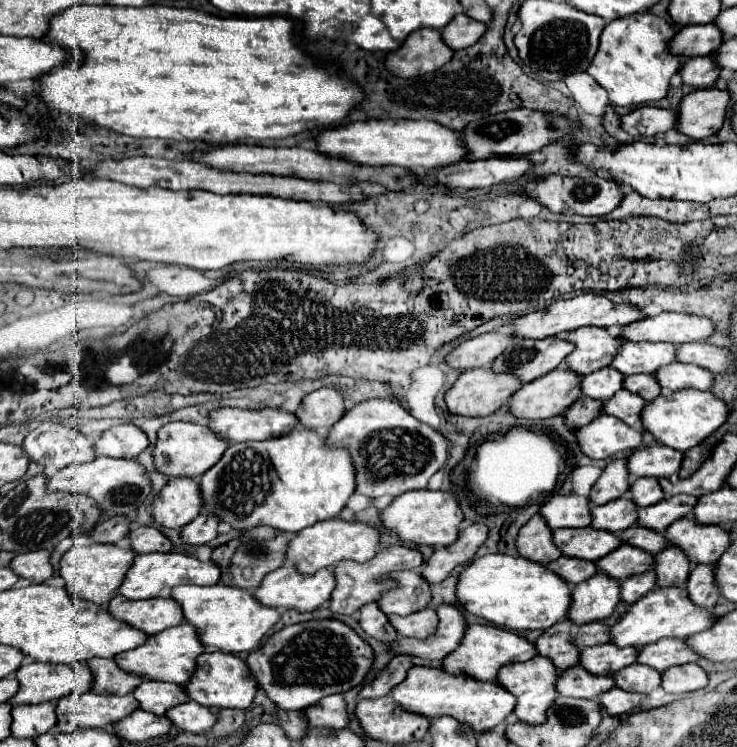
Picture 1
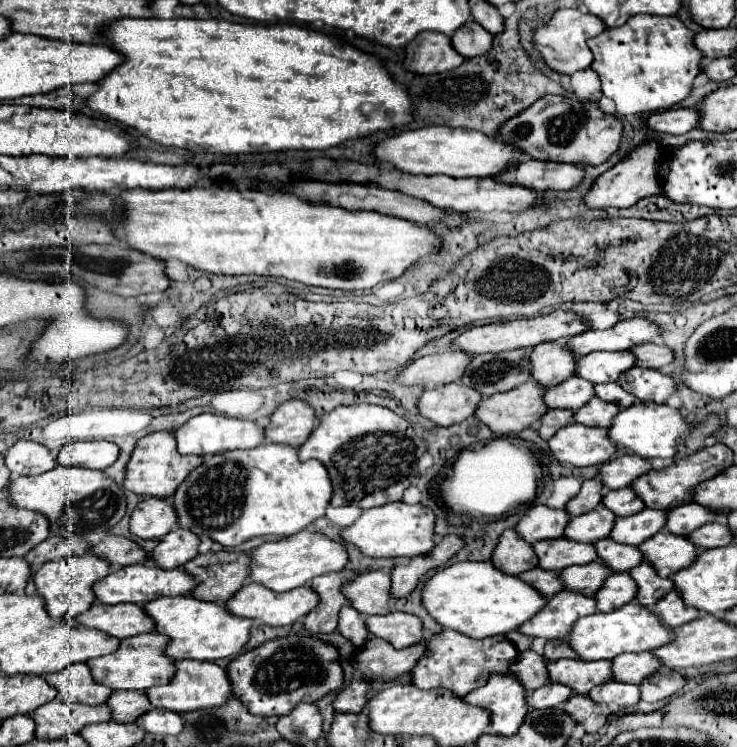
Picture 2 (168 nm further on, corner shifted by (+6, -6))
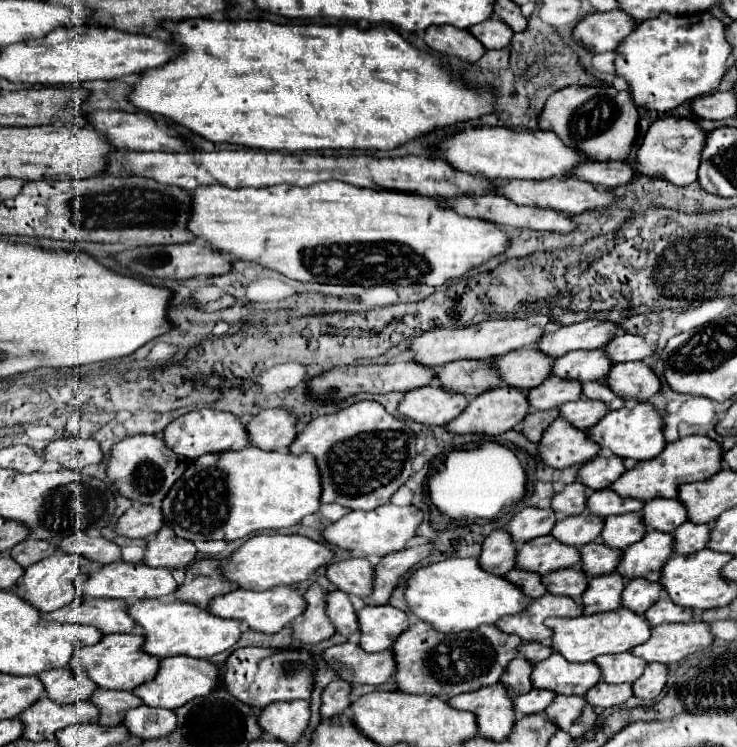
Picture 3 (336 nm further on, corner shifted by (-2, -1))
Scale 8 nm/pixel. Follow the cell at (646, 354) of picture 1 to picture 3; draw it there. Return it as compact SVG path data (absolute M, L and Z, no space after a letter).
M574 350L572 354L564 354L564 358L556 358L554 374L580 382L606 382L612 364L604 350Z

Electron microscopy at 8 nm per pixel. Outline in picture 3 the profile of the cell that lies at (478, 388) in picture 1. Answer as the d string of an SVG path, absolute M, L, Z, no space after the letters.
M422 386L406 392L398 410L402 416L424 426L446 426L450 420L464 412L468 396L444 390L442 386Z

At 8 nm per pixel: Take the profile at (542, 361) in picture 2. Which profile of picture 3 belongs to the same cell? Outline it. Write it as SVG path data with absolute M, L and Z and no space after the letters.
M532 346L496 358L496 368L500 368L500 376L508 386L530 390L552 376L554 360L536 346Z

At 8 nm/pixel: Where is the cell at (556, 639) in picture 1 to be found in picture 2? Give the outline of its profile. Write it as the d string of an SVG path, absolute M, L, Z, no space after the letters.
M522 651L516 657L516 663L512 663L510 671L526 691L534 691L534 689L546 685L546 681L548 681L546 661L542 655L534 653L534 651Z

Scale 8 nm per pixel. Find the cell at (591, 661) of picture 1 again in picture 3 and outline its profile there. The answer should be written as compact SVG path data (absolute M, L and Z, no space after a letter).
M552 654L550 658L546 658L544 662L538 662L534 666L532 672L532 684L534 688L546 688L546 690L554 690L556 694L586 694L594 684L598 684L602 678L602 670L598 664L594 662L586 662L586 664L576 664L576 662L568 662L562 654Z

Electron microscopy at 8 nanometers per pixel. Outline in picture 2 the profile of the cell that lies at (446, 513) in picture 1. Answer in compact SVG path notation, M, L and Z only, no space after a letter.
M402 501L388 503L384 507L374 507L362 511L362 515L346 529L340 531L340 537L358 547L366 557L416 557L426 555L434 541L434 513L422 505L406 505Z

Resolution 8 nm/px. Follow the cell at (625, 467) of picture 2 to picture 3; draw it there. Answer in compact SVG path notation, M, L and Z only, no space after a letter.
M601 449L598 456L586 462L580 472L578 480L586 484L590 490L602 490L614 484L628 468L624 466L624 460L620 456L612 454L610 450Z

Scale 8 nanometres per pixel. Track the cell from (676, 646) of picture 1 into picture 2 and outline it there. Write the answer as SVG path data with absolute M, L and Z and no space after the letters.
M624 653L612 659L612 677L620 683L642 683L652 671L656 671L662 663L650 653Z

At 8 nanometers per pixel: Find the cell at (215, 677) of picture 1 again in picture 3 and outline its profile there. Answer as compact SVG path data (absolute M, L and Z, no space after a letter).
M172 656L172 658L162 658L160 672L156 674L156 678L138 686L134 694L138 694L142 702L148 706L176 710L178 706L184 706L184 702L190 702L192 698L208 696L218 684L220 684L220 670L212 662L188 656Z

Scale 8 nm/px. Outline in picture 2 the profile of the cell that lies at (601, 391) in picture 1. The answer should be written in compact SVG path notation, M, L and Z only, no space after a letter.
M566 379L564 383L558 383L556 387L546 389L544 403L550 409L580 409L584 403L588 403L594 397L594 387L586 379Z

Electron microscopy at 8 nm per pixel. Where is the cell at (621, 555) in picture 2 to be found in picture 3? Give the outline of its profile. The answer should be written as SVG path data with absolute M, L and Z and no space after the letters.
M600 540L582 546L580 554L582 554L582 570L588 572L588 576L610 574L618 568L622 560L622 550L614 550Z

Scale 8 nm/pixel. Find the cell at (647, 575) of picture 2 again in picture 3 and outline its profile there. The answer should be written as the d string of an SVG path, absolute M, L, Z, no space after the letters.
M632 578L628 580L624 592L622 592L622 604L630 610L636 610L636 614L646 614L646 610L664 594L664 586L660 582L648 582L644 578Z

